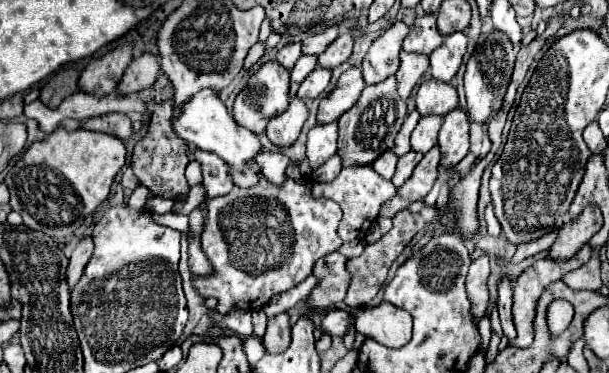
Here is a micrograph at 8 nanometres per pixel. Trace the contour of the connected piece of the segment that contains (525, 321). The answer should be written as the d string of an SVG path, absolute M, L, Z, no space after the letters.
M591 245L581 247L581 251L577 255L573 255L573 259L567 259L567 261L557 261L557 259L551 259L551 257L541 257L541 259L537 259L531 267L527 267L519 275L519 279L513 283L513 291L515 291L513 293L513 321L515 321L515 327L517 327L517 337L509 341L510 346L525 348L533 343L533 317L535 317L535 303L537 303L539 295L543 293L543 289L549 283L559 281L567 271L577 269L583 263L587 263L587 259L591 259Z

